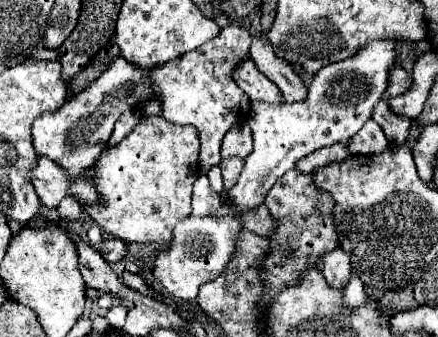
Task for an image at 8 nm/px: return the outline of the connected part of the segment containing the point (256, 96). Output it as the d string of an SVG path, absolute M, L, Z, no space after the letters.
M245 57L233 69L233 81L251 97L251 101L265 101L265 103L281 103L281 91L273 85L253 63L251 57Z

